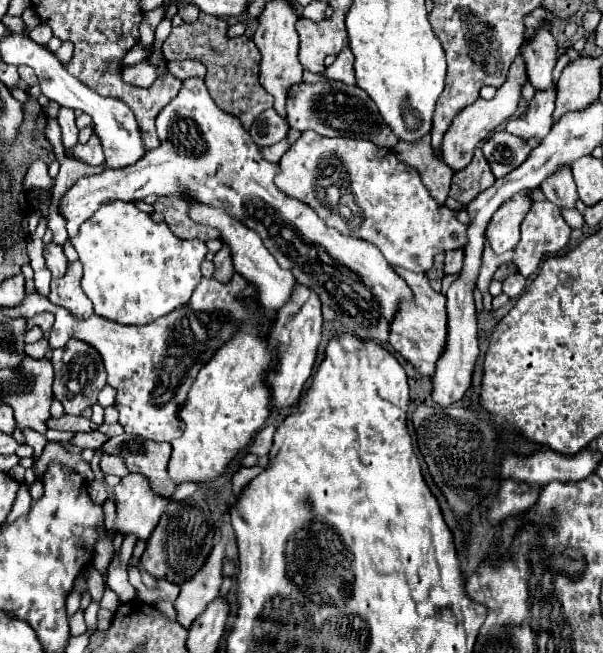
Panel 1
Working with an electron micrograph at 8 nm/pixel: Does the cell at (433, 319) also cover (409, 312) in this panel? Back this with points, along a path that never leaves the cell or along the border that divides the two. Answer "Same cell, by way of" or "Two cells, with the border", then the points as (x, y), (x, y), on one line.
Same cell, by way of (421, 315)

